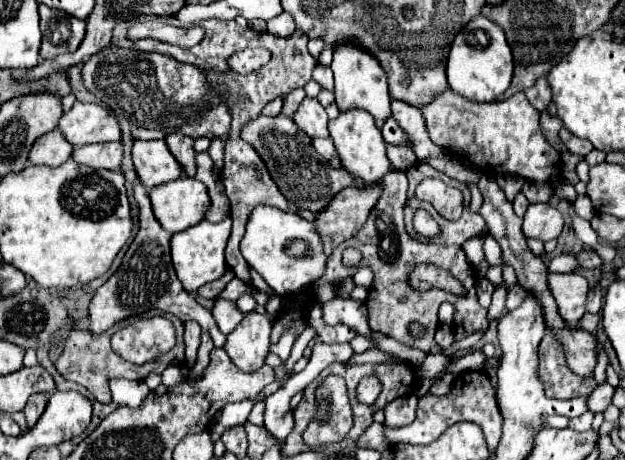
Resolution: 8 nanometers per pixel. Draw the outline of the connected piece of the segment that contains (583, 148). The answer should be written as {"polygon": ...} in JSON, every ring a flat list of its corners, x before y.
{"polygon":[[560,129,560,139,562,139,562,143,568,147,568,151,574,153,574,155,578,155,578,157,586,157,586,155,594,149,590,141,572,135,568,129]]}

